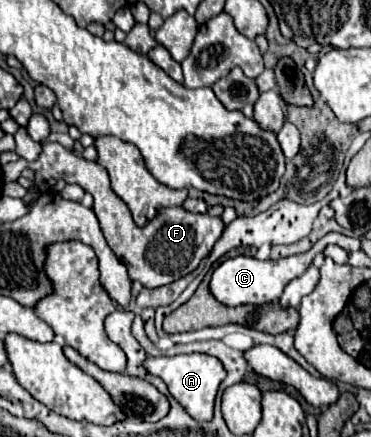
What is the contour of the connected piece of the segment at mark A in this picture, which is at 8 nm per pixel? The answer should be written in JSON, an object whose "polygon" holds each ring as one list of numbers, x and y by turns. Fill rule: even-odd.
{"polygon":[[201,353,191,355,175,355,175,357,147,357,143,361,143,367,165,381,169,393,179,401,179,405,197,421,209,421,213,417,213,403,217,395,219,383,225,379,223,365,211,357]]}

